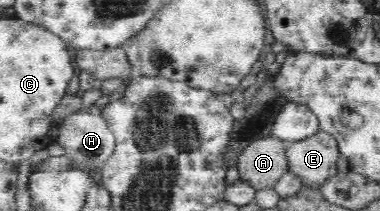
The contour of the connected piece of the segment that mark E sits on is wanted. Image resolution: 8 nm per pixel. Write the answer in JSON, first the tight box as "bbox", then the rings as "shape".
{"bbox":[286,130,339,189],"shape":[[[319,130],[303,140],[286,143],[287,172],[299,177],[303,187],[323,189],[338,173],[339,153],[336,138]]]}

